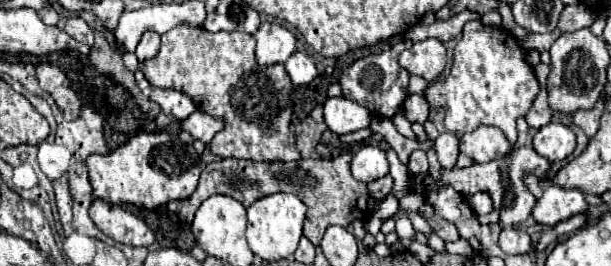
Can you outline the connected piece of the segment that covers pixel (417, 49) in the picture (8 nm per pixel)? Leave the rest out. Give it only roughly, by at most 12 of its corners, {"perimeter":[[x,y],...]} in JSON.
{"perimeter":[[439,39],[413,43],[399,55],[411,75],[435,79],[447,65]]}

